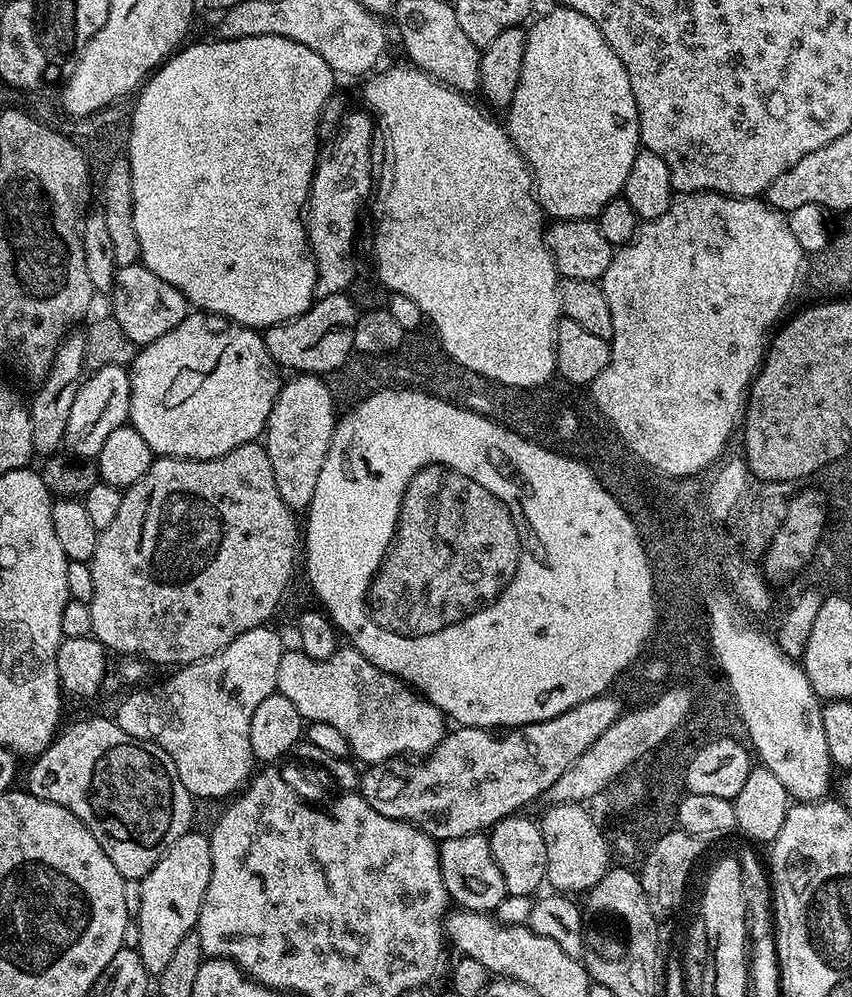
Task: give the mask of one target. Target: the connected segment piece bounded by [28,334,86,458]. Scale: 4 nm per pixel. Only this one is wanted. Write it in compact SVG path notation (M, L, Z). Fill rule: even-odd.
M69 334L54 354L52 369L39 381L40 389L37 390L36 397L30 400L28 417L32 419L33 453L40 455L41 452L41 457L47 458L61 451L66 422L70 422L70 406L74 406L74 398L78 394L85 372L83 335Z

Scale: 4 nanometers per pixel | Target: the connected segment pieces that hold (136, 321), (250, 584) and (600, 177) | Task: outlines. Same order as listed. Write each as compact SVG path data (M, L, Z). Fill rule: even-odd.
M139 262L125 268L117 267L116 280L110 289L111 296L111 316L116 319L118 326L122 326L122 330L126 330L126 338L133 340L137 346L162 338L162 334L174 330L190 314L187 298L177 288L170 286L170 282L162 282L158 274Z
M263 443L243 444L213 460L179 460L177 456L162 456L153 459L150 470L138 478L129 488L123 489L122 506L118 506L118 515L106 530L100 533L94 558L90 561L94 574L94 594L90 604L92 635L104 645L109 653L121 652L124 658L139 658L152 664L176 664L183 666L205 660L208 656L218 654L238 634L246 630L267 625L276 612L288 583L292 580L292 571L296 568L296 548L301 547L302 532L296 529L297 513L282 502L278 486L274 483L274 470L270 470L268 449Z
M557 6L549 10L545 16L537 15L531 21L532 29L527 29L524 38L524 53L522 54L522 78L518 78L518 90L514 90L512 105L506 110L506 131L520 156L528 163L534 181L536 201L544 209L545 217L557 220L590 220L599 217L606 202L617 199L624 191L626 174L630 174L630 166L634 166L634 158L641 151L640 127L638 126L638 106L634 102L634 90L630 90L630 78L626 74L626 66L618 62L618 54L610 50L606 38L602 38L602 30L586 18L586 14L578 14L578 10L570 10Z

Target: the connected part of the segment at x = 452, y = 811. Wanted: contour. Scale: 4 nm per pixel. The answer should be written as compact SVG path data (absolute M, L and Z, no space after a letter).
M605 694L590 698L588 702L582 702L578 706L574 706L570 710L566 710L561 716L555 716L549 720L539 720L533 724L519 725L499 740L499 735L493 734L491 731L482 728L470 728L467 726L457 727L457 732L449 731L443 742L435 748L434 751L428 753L426 758L397 758L394 760L384 760L380 764L374 764L363 769L360 778L360 787L358 789L361 796L366 802L370 802L370 806L374 806L374 810L378 810L378 814L382 814L386 818L394 818L395 820L404 820L408 824L412 824L415 828L421 830L432 837L433 840L439 842L446 838L462 838L463 836L474 836L483 833L485 830L491 829L502 818L507 816L515 816L527 806L531 800L536 800L539 796L543 797L554 786L554 782L558 782L558 778L562 778L562 774L566 774L566 770L570 766L574 766L574 762L578 762L578 758L582 758L582 754L586 754L586 750L590 750L590 746L594 746L594 742L598 742L598 738L602 738L602 734L606 734L606 730L610 730L610 726L614 726L616 719L620 717L622 705L620 705L621 697L616 694Z

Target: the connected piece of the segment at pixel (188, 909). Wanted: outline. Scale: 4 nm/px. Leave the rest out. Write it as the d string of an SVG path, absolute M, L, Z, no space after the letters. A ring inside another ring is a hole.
M189 830L182 838L178 838L178 842L170 845L164 851L164 857L152 867L150 874L146 874L138 884L138 888L140 888L140 909L137 912L135 909L134 912L134 936L136 932L134 947L142 958L142 966L146 966L149 977L152 978L160 976L162 970L166 970L178 942L182 942L182 938L186 938L186 934L190 934L195 929L198 914L202 910L202 898L210 886L212 841L205 833L203 836L202 833L196 831Z

